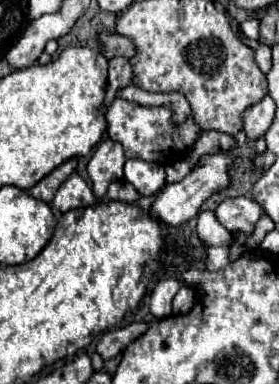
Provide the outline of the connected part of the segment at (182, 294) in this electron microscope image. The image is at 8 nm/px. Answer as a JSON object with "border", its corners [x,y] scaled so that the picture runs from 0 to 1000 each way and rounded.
{"border":[[[652,742],[645,758],[631,763],[624,773],[624,789],[616,789],[616,815],[624,820],[659,820],[688,805],[688,794],[703,789],[703,758],[674,742]]]}

